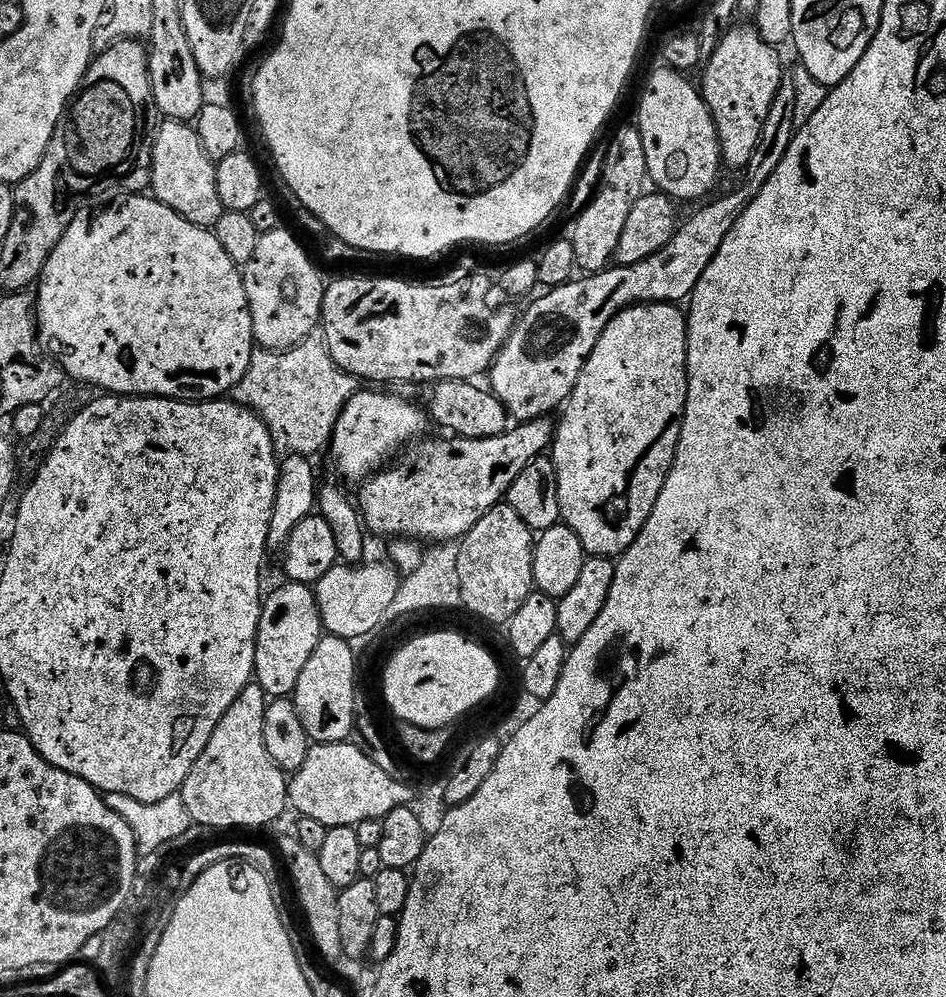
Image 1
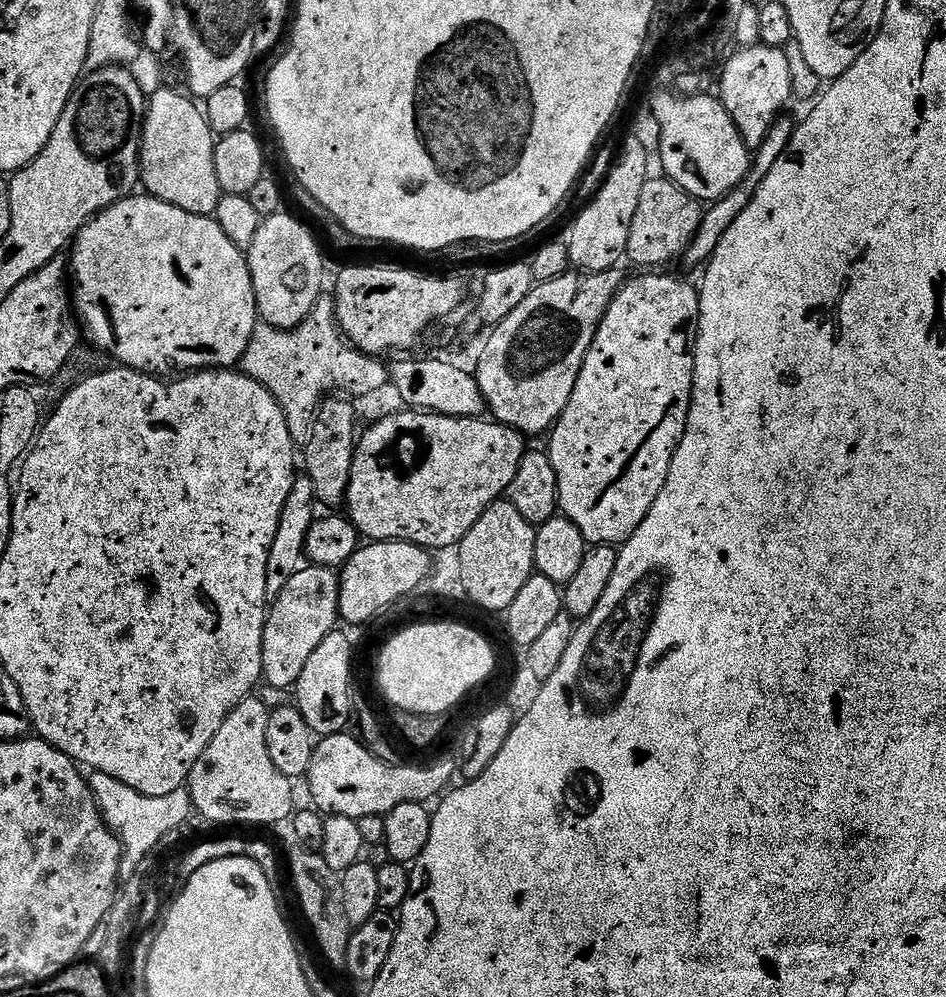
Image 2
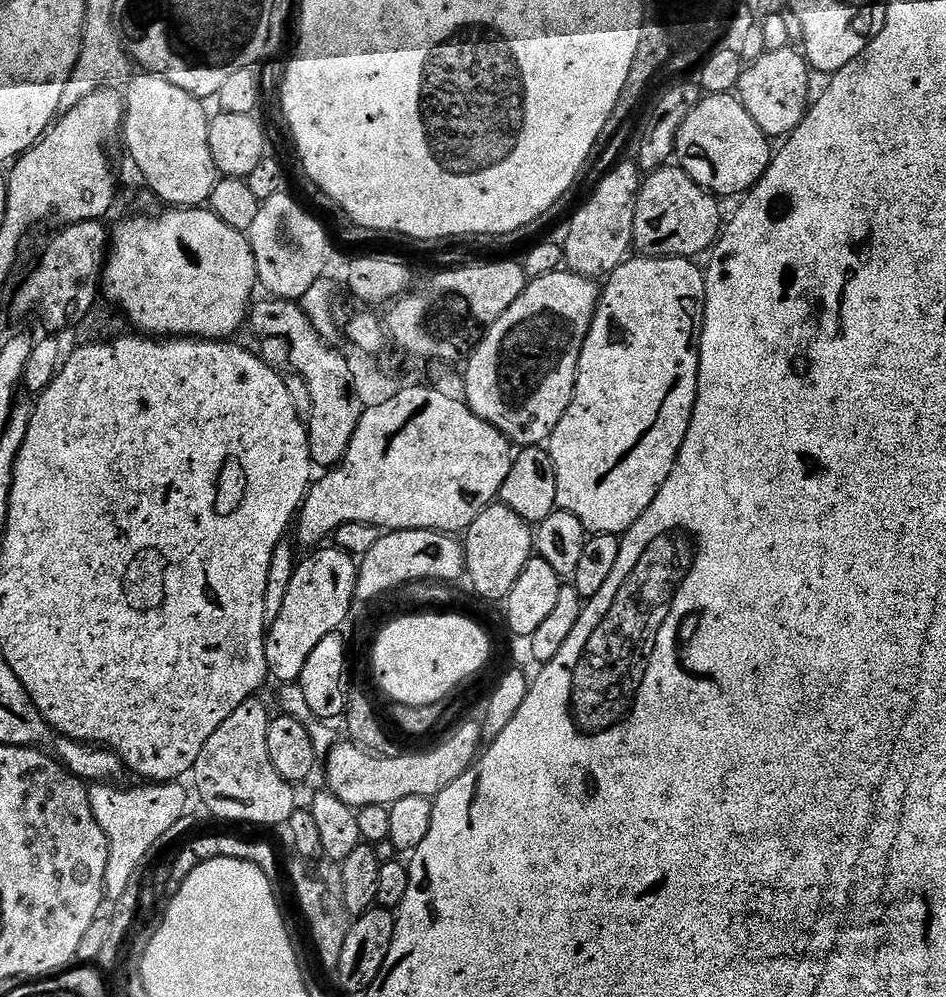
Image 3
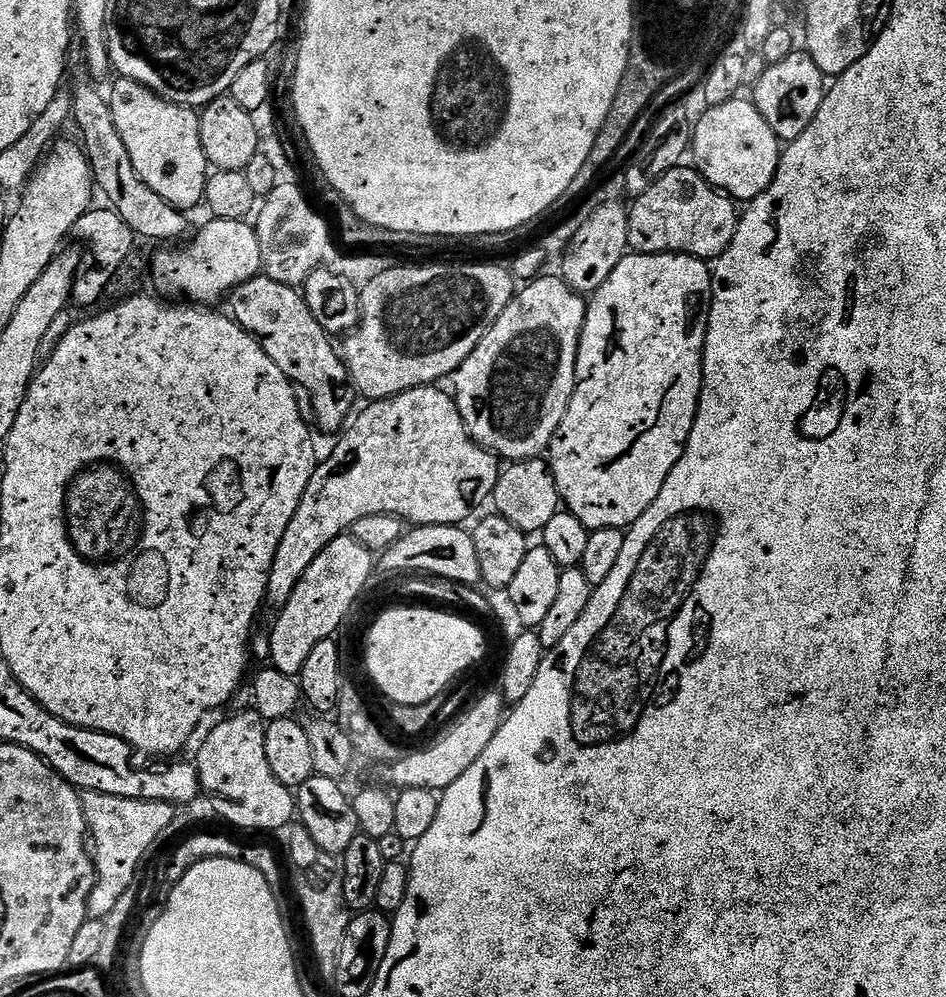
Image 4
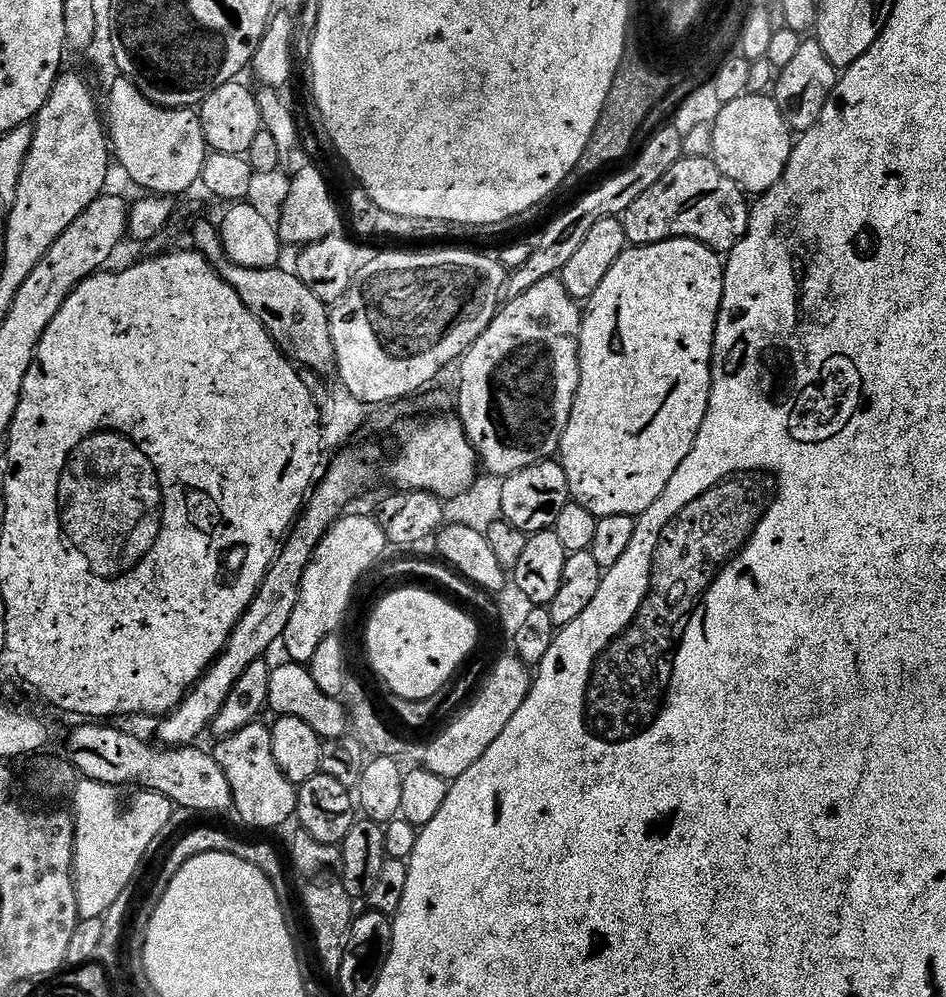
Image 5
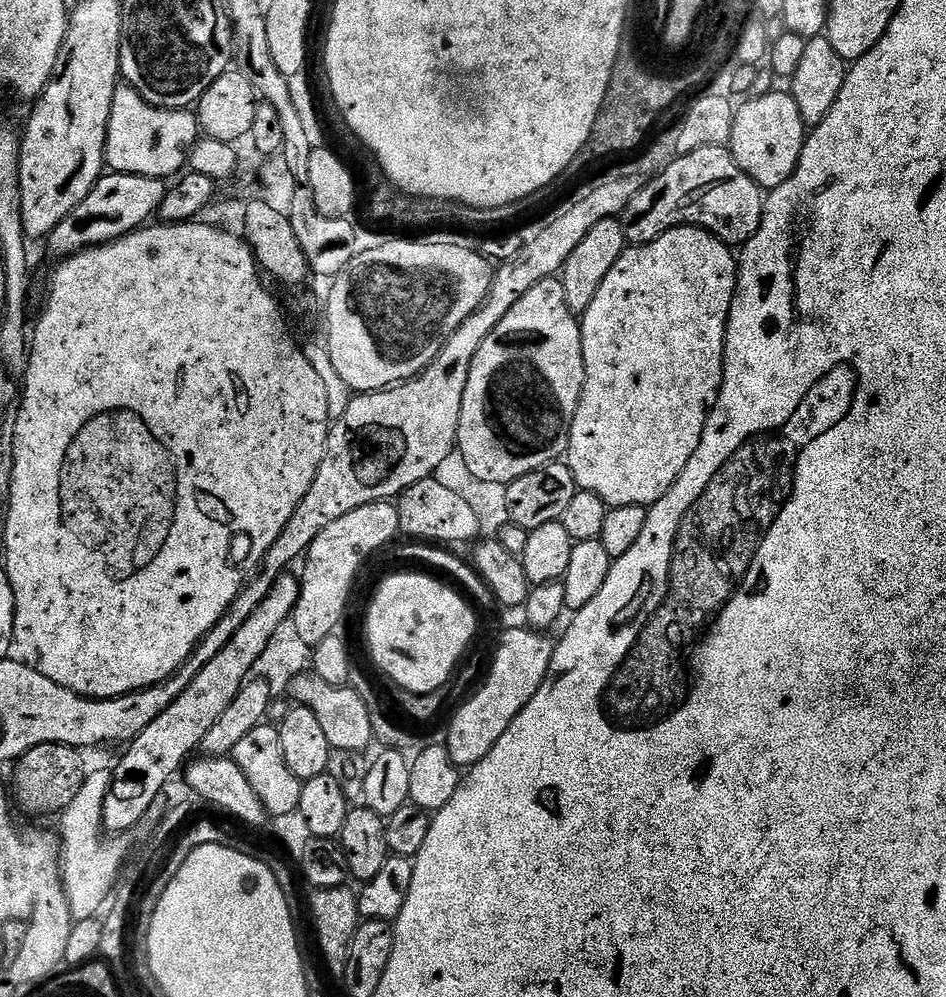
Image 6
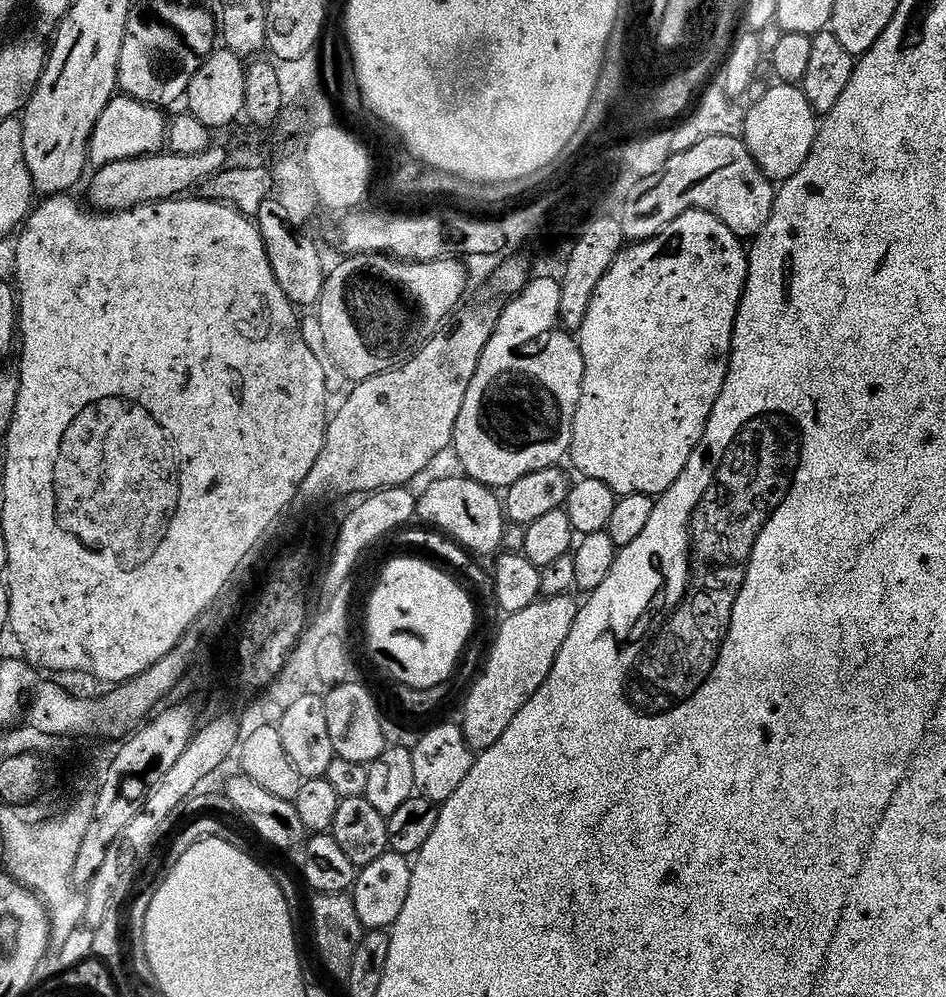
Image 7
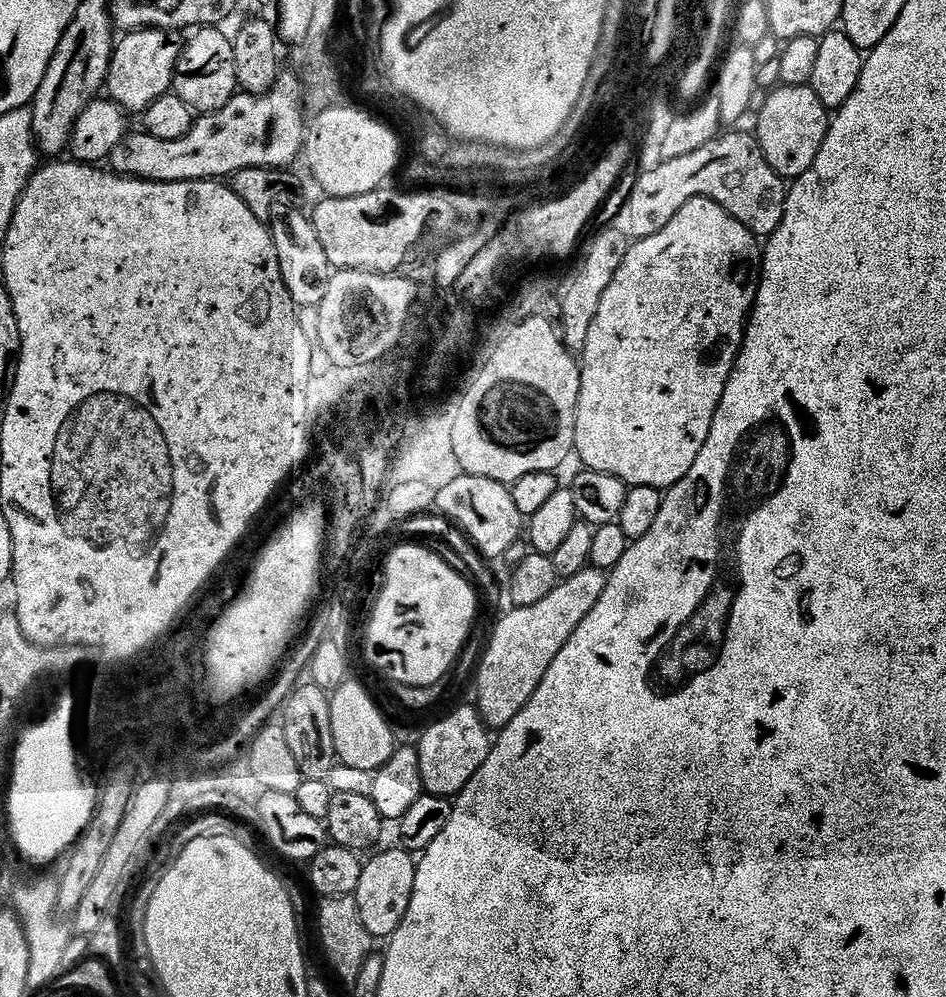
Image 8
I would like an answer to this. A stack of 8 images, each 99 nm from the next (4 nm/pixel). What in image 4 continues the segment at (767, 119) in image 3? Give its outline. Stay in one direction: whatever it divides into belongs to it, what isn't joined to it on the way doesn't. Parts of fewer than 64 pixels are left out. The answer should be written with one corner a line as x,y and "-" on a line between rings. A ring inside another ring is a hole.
795,50
782,62
767,65
754,82
756,89
750,93
750,99
756,105
758,114
770,122
770,130
774,130
782,142
798,138
798,134
802,134
802,130
814,122
814,114
818,114
818,106
822,106
826,95
825,74
818,70
814,58
804,50

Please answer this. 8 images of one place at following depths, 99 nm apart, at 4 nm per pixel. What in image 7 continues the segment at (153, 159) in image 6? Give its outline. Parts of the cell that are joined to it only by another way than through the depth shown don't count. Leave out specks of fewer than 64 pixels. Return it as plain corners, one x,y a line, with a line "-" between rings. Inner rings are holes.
117,94
102,110
102,118
98,118
98,126
94,126
94,134
88,143
89,165
101,168
110,162
129,160
139,156
157,155
165,147
168,138
169,121
159,107
133,100
131,96

